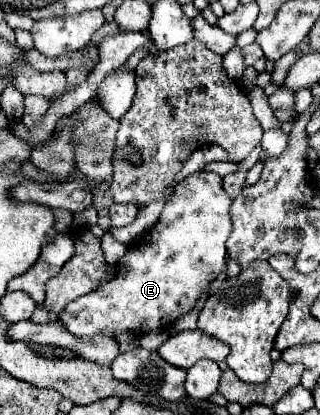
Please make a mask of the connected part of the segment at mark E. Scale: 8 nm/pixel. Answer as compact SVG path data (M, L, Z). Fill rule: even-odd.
M199 171L185 177L181 183L175 185L171 199L165 203L157 225L147 231L139 241L135 241L127 255L117 263L117 275L105 283L101 289L81 295L71 301L65 311L61 313L61 323L79 339L91 339L95 335L115 337L119 333L133 333L145 335L155 329L165 329L179 317L187 315L203 291L209 287L213 279L227 267L227 249L225 241L231 235L231 197L225 193L221 185L221 177L217 173Z

